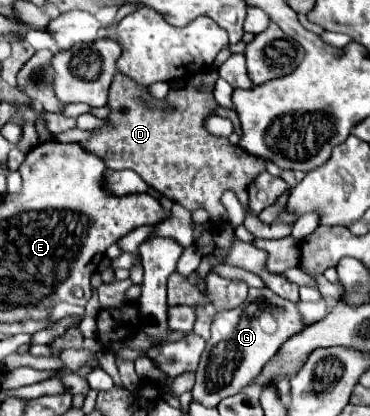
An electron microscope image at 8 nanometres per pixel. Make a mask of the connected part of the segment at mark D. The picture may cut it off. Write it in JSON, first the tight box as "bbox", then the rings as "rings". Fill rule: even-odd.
{"bbox":[81,67,291,239],"rings":[[[211,67],[195,75],[185,89],[171,91],[165,101],[173,107],[173,111],[169,115],[161,115],[157,99],[153,99],[145,87],[117,73],[109,91],[109,107],[113,111],[107,119],[111,125],[95,129],[93,137],[89,141],[81,141],[81,145],[83,149],[97,153],[111,169],[137,171],[139,175],[143,175],[143,181],[147,185],[157,189],[167,199],[181,203],[189,211],[205,209],[213,225],[221,225],[227,221],[227,209],[223,207],[221,197],[225,191],[233,191],[245,209],[243,225],[255,237],[279,239],[291,235],[289,225],[277,221],[265,225],[249,209],[248,186],[251,179],[265,171],[265,159],[249,155],[241,147],[233,147],[225,137],[209,135],[203,127],[203,119],[217,105],[213,99],[213,85],[217,77],[217,69]],[[139,99],[145,99],[149,105],[141,105]]]}

